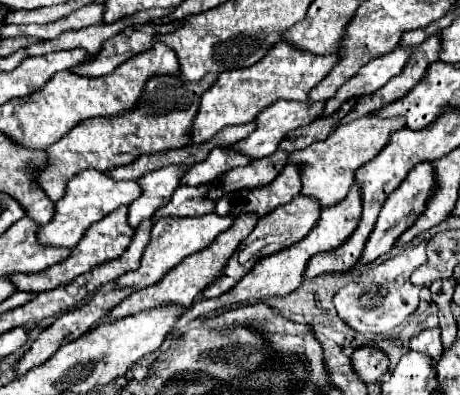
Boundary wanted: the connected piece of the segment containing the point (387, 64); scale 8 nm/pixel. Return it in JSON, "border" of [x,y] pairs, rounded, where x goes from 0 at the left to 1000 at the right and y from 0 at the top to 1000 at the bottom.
{"border":[[[863,116],[854,132],[807,152],[798,167],[789,167],[789,177],[780,177],[772,197],[763,197],[754,213],[737,223],[737,258],[746,263],[767,243],[811,238],[815,228],[837,218],[854,192],[872,187],[893,132],[893,116]]]}

